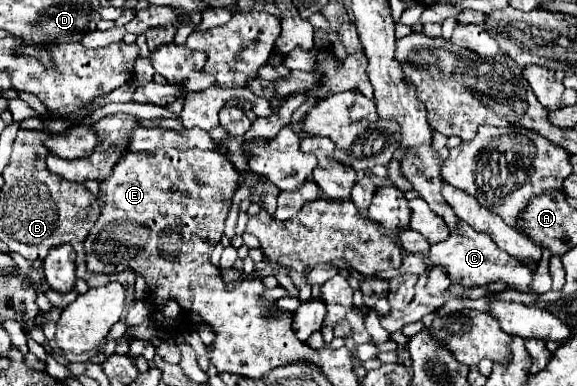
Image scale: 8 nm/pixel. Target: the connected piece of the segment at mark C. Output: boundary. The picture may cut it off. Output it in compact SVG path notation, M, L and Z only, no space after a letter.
M459 219L457 229L451 231L451 235L441 241L431 245L429 249L429 257L427 257L427 265L443 265L451 277L453 283L465 283L465 287L473 287L473 285L485 285L485 283L493 283L493 281L505 281L509 289L515 291L529 291L531 285L531 273L527 267L523 267L521 263L517 263L513 257L509 257L507 253L503 253L491 239L489 235L481 235L477 233L471 225L467 225L465 221Z

